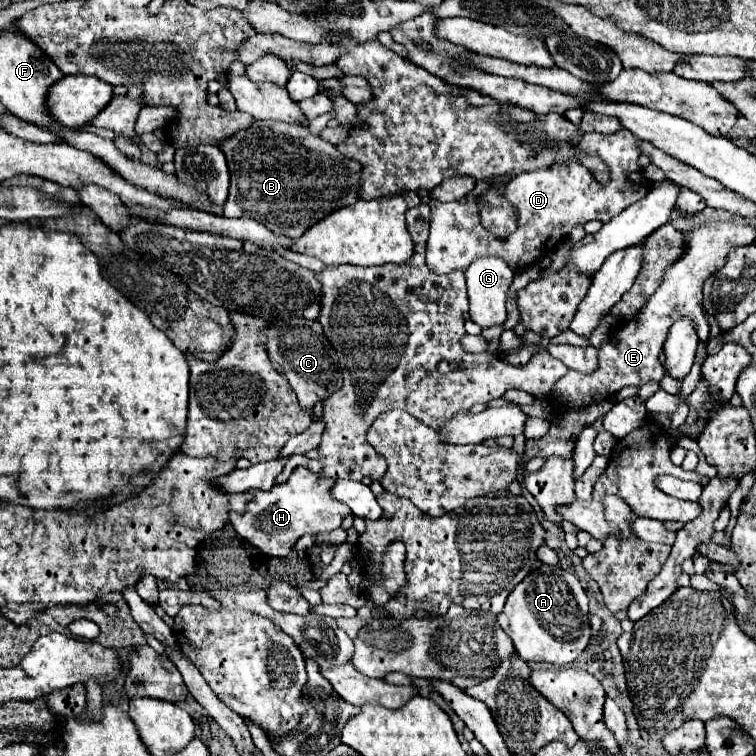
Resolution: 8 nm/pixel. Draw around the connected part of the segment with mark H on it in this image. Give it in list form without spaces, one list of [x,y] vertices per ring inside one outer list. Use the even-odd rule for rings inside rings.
[[[296,467],[290,479],[282,485],[274,485],[270,491],[252,491],[254,499],[246,503],[246,513],[230,513],[230,523],[236,533],[246,539],[250,545],[258,547],[266,555],[286,557],[292,545],[308,533],[332,531],[338,529],[342,519],[352,511],[330,497],[332,479],[324,479],[306,467]]]

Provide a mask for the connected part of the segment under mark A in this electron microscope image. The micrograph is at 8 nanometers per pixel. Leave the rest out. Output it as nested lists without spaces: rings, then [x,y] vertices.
[[[540,565],[536,571],[532,571],[524,581],[520,581],[514,591],[508,595],[508,601],[504,605],[504,611],[498,615],[498,625],[506,631],[506,635],[512,639],[518,655],[526,661],[546,661],[552,665],[566,665],[574,661],[584,647],[588,645],[588,639],[592,637],[590,625],[588,625],[588,597],[582,589],[576,575],[564,571],[560,565]]]

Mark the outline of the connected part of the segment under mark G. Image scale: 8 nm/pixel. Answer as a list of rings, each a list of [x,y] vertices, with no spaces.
[[[476,257],[466,269],[470,317],[482,329],[506,321],[506,295],[514,273],[502,257]]]

